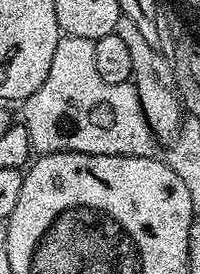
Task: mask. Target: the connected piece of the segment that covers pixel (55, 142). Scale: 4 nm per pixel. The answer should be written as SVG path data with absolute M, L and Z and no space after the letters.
M62 37L55 48L55 56L51 56L51 69L47 72L47 80L43 80L39 88L35 88L30 98L24 99L21 108L20 121L27 128L27 136L31 136L31 144L38 155L74 150L84 154L125 158L136 154L141 158L154 157L155 135L149 119L145 117L139 92L133 87L132 81L107 84L102 80L95 69L95 52L90 42L82 38Z

